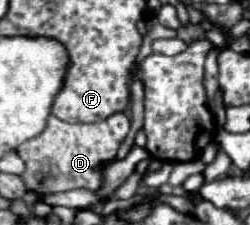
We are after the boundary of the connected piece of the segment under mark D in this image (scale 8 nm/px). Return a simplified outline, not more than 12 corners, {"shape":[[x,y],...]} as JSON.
{"shape":[[130,121],[66,123],[18,147],[28,191],[96,191]]}

